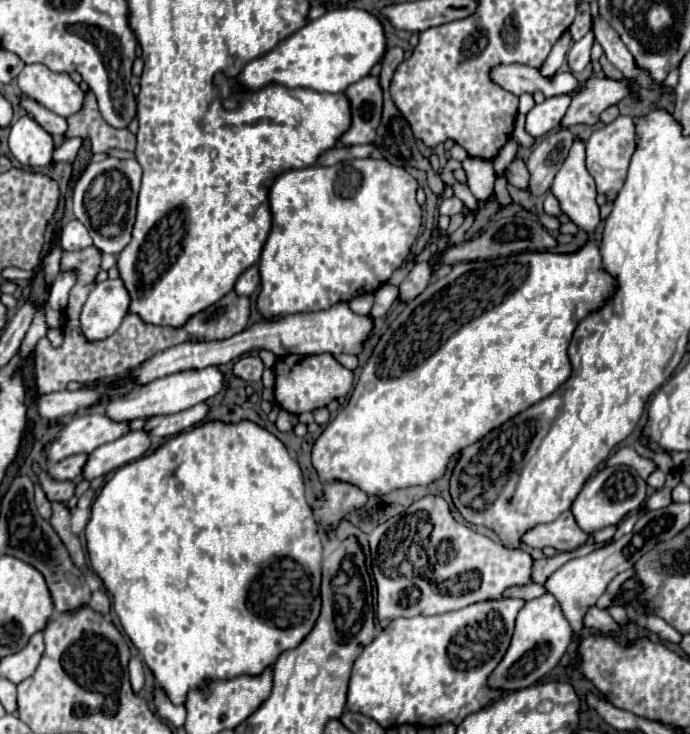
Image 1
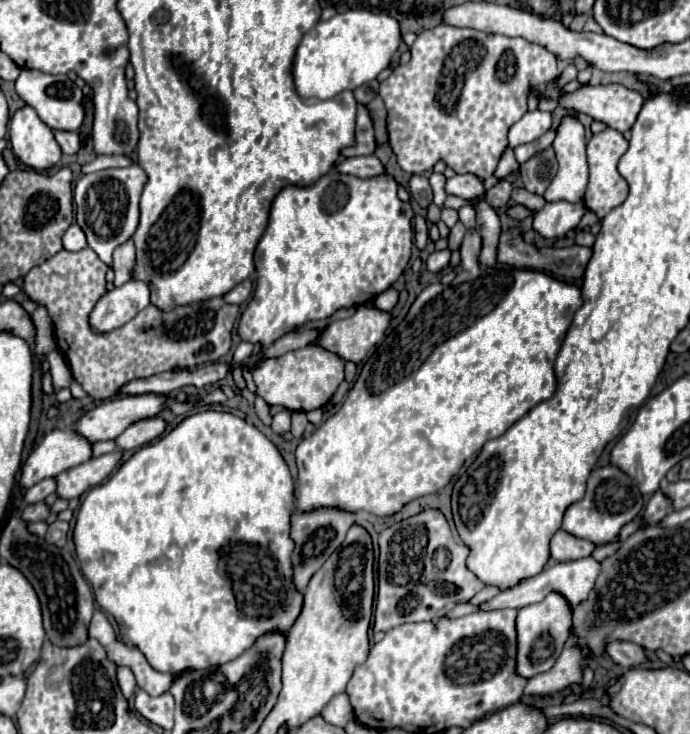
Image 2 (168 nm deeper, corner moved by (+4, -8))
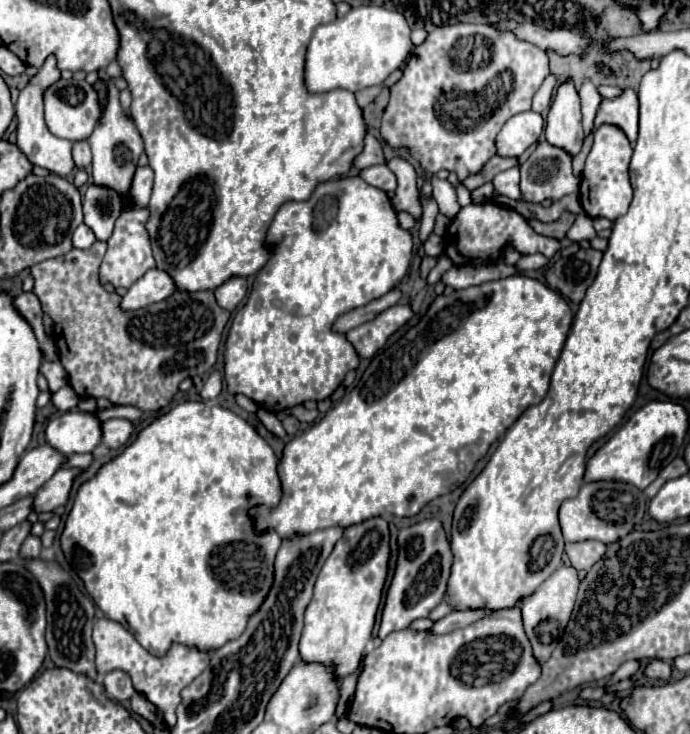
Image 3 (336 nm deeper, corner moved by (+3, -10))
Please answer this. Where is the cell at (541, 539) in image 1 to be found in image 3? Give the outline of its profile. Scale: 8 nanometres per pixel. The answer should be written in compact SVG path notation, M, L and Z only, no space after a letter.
M598 541L566 543L564 551L574 569L590 569L606 553L606 545L598 543Z

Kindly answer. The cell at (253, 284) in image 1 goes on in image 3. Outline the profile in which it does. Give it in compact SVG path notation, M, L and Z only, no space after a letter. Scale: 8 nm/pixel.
M234 277L230 281L226 281L224 285L220 285L214 295L216 295L216 301L220 307L228 309L228 311L234 311L242 299L247 296L248 283L244 277Z

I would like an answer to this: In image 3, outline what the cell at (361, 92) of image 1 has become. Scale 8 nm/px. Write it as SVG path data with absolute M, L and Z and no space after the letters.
M366 133L366 137L364 137L364 149L354 159L354 167L356 169L364 169L364 167L370 167L370 165L376 165L376 163L384 163L382 145L380 145L380 141L374 135Z

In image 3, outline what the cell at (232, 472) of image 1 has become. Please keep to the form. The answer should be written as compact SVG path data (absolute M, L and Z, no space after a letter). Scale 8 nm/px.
M186 401L176 405L170 413L156 419L146 429L142 429L142 433L130 447L126 447L114 461L106 463L94 479L80 485L72 511L66 519L66 527L62 531L60 543L68 563L84 581L86 591L96 601L96 605L104 611L104 615L120 623L122 627L126 627L138 639L138 643L146 651L150 651L154 657L166 655L166 651L174 643L182 643L202 653L208 653L208 651L216 651L228 641L238 639L242 631L246 631L248 619L254 613L258 613L258 609L266 601L270 587L274 585L274 559L282 545L282 539L272 529L256 531L256 523L254 523L254 517L250 517L250 509L254 505L266 505L274 509L280 503L280 499L282 499L282 481L278 475L278 459L272 447L256 433L256 429L248 425L242 417L238 417L236 413L222 409L218 405L206 407L206 403Z

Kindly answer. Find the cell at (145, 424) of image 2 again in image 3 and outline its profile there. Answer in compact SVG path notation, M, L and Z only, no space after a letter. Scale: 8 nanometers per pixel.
M108 419L102 423L102 443L110 449L120 449L134 433L134 423L128 419Z

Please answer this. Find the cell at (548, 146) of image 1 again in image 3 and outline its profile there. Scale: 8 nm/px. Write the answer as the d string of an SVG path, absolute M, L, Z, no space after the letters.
M540 141L536 151L520 165L520 189L522 189L522 199L532 201L532 203L542 203L544 199L558 201L560 197L568 193L578 193L578 177L572 173L572 157L564 153L562 149L552 147L548 141Z

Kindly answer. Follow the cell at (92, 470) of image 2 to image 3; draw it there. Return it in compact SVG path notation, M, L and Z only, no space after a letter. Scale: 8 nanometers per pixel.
M62 467L58 469L50 481L46 481L38 491L36 491L36 501L34 501L34 511L54 511L60 505L66 505L70 499L72 483L74 479L82 473L82 469L72 469L72 467Z

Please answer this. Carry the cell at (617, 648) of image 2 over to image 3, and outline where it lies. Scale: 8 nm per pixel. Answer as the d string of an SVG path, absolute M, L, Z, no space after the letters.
M652 659L652 661L648 661L648 663L642 667L642 671L644 671L644 675L650 677L650 679L664 679L664 681L668 681L668 679L670 679L670 673L672 673L672 667L670 667L670 663L666 663L666 661Z

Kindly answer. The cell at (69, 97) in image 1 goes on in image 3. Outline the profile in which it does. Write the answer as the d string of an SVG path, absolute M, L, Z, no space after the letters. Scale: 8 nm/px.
M58 79L58 83L50 85L44 91L44 117L46 117L46 125L48 129L62 139L68 141L80 141L80 139L88 139L94 125L98 123L102 111L98 105L98 95L92 89L92 85L88 85L86 81L76 81L76 79Z

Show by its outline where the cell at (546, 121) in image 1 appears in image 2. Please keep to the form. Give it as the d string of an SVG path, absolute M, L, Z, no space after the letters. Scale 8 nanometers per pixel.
M527 111L517 123L511 125L509 129L509 147L515 149L519 145L525 145L525 143L531 143L535 141L537 137L541 137L543 133L547 133L551 129L551 113L547 111Z

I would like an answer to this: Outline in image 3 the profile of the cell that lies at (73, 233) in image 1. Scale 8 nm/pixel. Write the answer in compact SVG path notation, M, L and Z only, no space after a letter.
M84 223L78 225L78 229L74 231L74 237L72 237L72 245L74 245L76 249L88 249L94 241L96 241L96 237L94 237L94 233L90 231L90 227L86 227Z

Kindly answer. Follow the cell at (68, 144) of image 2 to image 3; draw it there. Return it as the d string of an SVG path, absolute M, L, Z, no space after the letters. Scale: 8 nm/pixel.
M74 141L72 157L74 157L74 163L76 163L78 169L88 167L92 163L92 153L90 153L90 147L88 147L88 141Z

